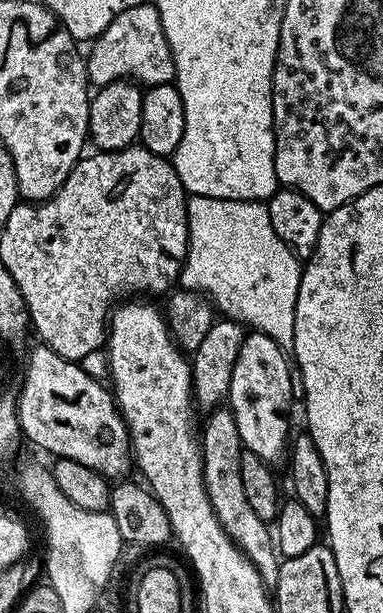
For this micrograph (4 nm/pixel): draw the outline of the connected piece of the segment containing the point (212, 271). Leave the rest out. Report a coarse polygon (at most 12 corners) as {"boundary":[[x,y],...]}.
{"boundary":[[190,196],[180,284],[295,347],[303,265],[268,204]]}

